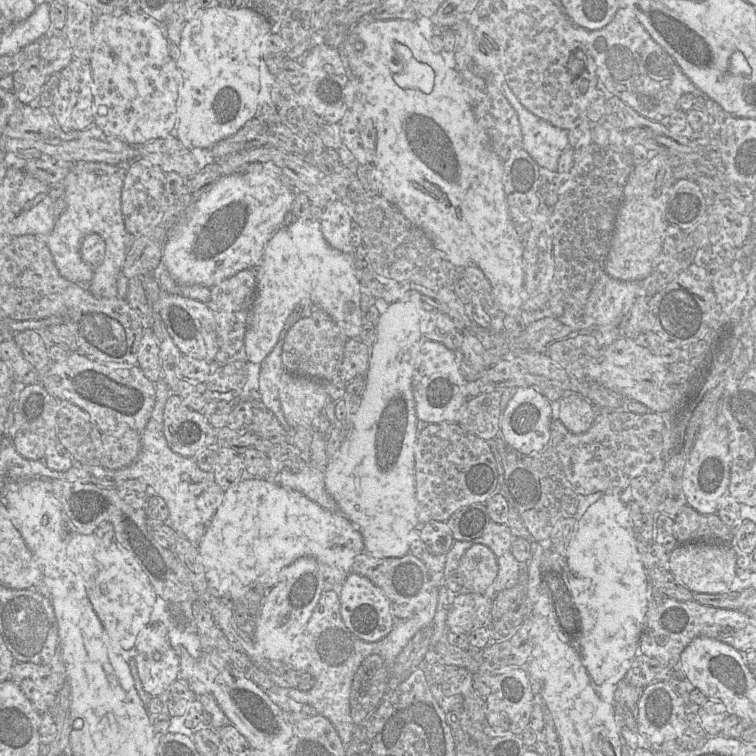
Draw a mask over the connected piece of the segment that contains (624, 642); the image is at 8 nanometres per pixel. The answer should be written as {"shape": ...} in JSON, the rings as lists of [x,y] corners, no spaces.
{"shape":[[[605,492],[587,509],[580,521],[576,521],[567,552],[568,576],[583,623],[583,664],[596,685],[604,682],[619,684],[639,654],[640,638],[650,604],[647,598],[648,570],[643,562],[645,545],[649,544],[635,535],[628,506],[621,501],[619,492]]]}

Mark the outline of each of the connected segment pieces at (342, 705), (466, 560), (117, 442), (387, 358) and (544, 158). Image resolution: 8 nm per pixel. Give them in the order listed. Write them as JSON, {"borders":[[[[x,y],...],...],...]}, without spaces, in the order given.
{"borders":[[[[424,551],[418,556],[425,564],[430,580],[430,597],[429,602],[421,611],[414,616],[404,619],[396,620],[390,633],[383,639],[376,642],[365,642],[356,638],[344,625],[340,612],[340,598],[339,594],[333,589],[324,589],[322,592],[317,605],[315,606],[310,619],[308,620],[303,632],[299,635],[299,641],[297,642],[297,648],[289,656],[287,664],[290,665],[298,672],[308,672],[314,678],[314,685],[308,691],[301,691],[299,689],[289,689],[288,696],[297,703],[307,704],[312,706],[319,715],[327,718],[335,727],[342,744],[344,747],[348,747],[353,739],[354,723],[351,717],[350,707],[350,695],[351,687],[354,675],[358,670],[362,661],[372,655],[380,655],[388,666],[391,666],[395,661],[396,657],[408,644],[412,637],[423,627],[432,624],[434,615],[436,613],[437,602],[438,602],[438,591],[441,583],[444,584],[445,579],[445,561],[446,555],[444,554],[432,554],[428,551]]],[[[474,544],[460,559],[458,567],[464,577],[464,592],[490,593],[498,574],[498,560],[484,544]]],[[[125,433],[122,437],[102,435],[100,466],[117,470],[132,464],[139,455],[141,437],[138,433]]],[[[411,292],[401,301],[388,304],[384,314],[380,315],[376,325],[377,335],[372,347],[370,347],[370,359],[368,370],[365,374],[366,385],[361,395],[361,405],[356,414],[355,421],[351,431],[344,430],[343,425],[343,443],[336,456],[329,460],[324,469],[325,489],[331,498],[335,501],[340,513],[347,517],[360,531],[363,542],[364,551],[377,558],[386,557],[403,557],[410,552],[410,544],[412,542],[412,531],[416,536],[419,535],[420,523],[418,519],[418,501],[416,494],[416,476],[415,476],[415,459],[417,448],[417,422],[415,402],[412,393],[412,377],[414,371],[414,359],[416,357],[416,346],[423,339],[420,332],[420,315],[422,307],[422,299],[418,292]]],[[[494,72],[494,81],[517,113],[522,132],[522,148],[539,167],[557,172],[560,156],[570,147],[568,130],[553,126],[526,109],[503,76]]]]}

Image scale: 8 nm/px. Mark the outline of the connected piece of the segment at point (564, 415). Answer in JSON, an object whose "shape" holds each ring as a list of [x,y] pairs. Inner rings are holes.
{"shape":[[[565,393],[560,399],[559,418],[573,434],[586,432],[597,415],[596,407],[578,393]]]}

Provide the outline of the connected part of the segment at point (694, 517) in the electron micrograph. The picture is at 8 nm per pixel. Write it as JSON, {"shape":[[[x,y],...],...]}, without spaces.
{"shape":[[[689,505],[675,516],[676,536],[680,543],[694,541],[732,544],[734,531],[715,514],[701,514]]]}

